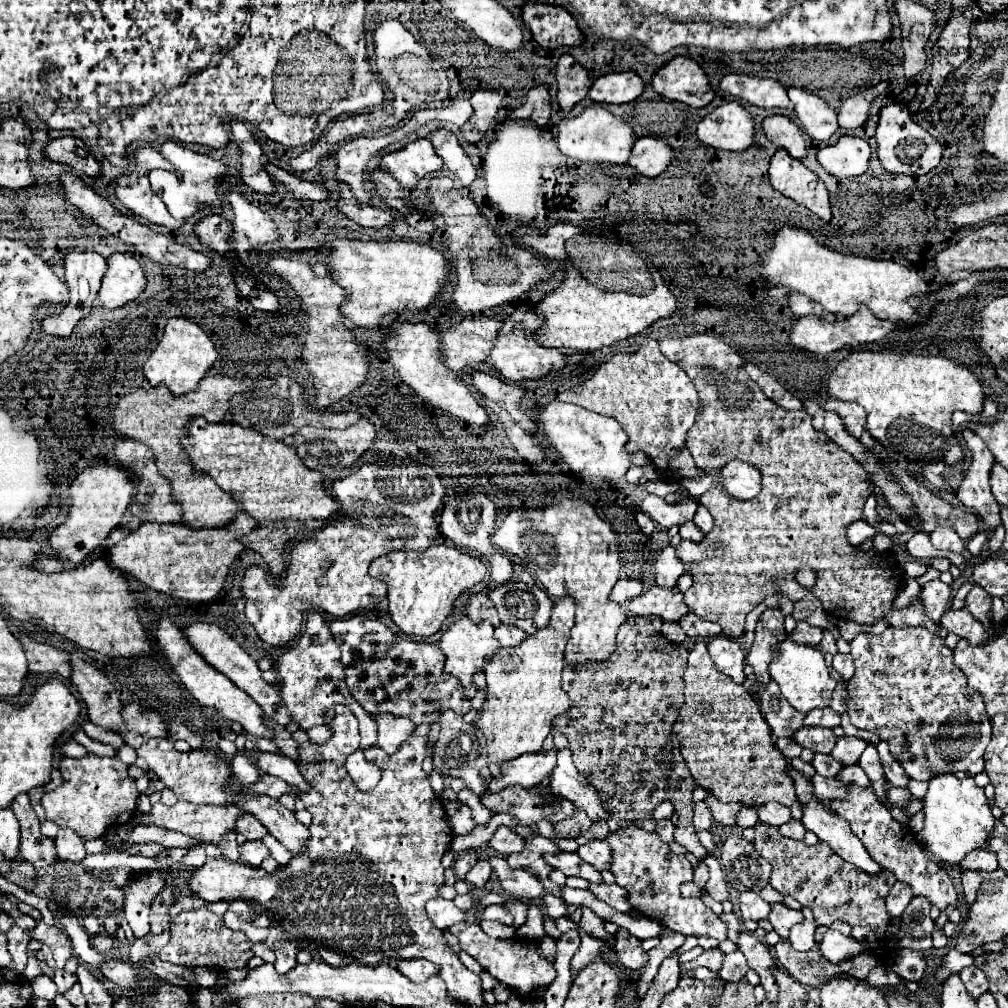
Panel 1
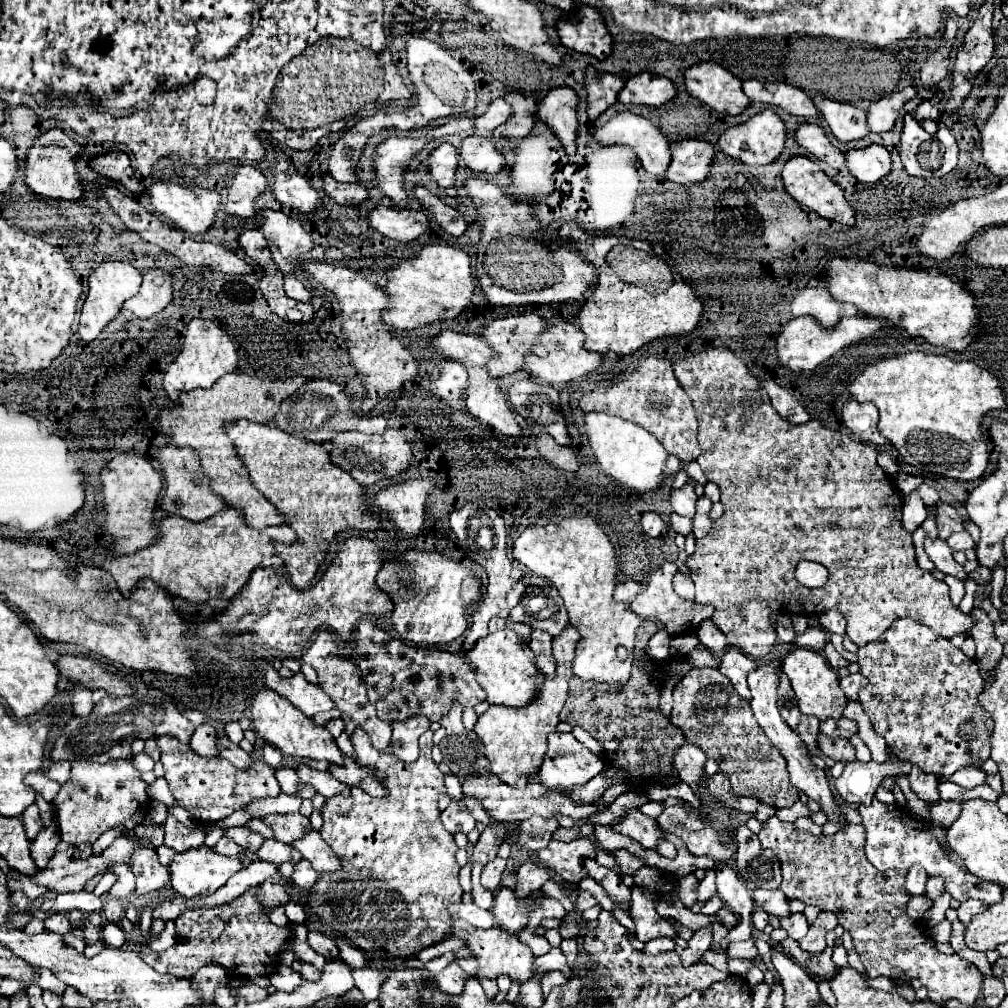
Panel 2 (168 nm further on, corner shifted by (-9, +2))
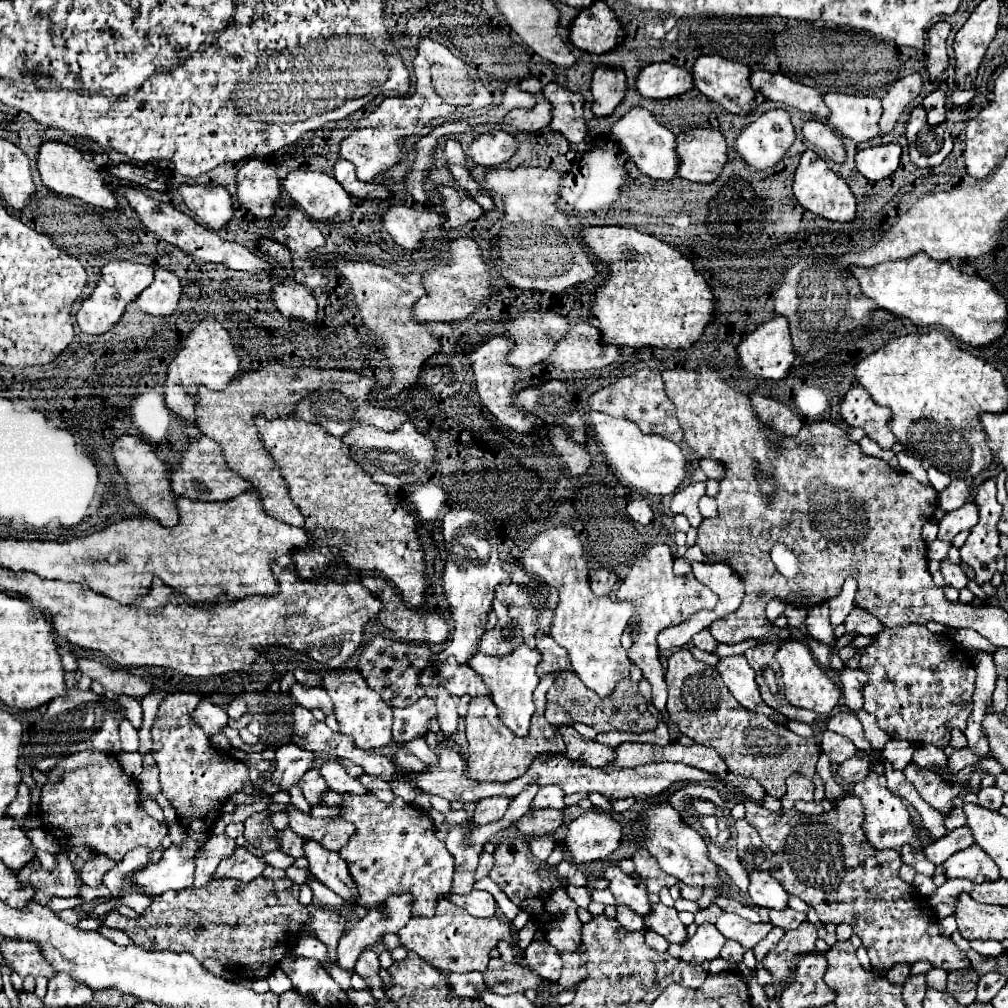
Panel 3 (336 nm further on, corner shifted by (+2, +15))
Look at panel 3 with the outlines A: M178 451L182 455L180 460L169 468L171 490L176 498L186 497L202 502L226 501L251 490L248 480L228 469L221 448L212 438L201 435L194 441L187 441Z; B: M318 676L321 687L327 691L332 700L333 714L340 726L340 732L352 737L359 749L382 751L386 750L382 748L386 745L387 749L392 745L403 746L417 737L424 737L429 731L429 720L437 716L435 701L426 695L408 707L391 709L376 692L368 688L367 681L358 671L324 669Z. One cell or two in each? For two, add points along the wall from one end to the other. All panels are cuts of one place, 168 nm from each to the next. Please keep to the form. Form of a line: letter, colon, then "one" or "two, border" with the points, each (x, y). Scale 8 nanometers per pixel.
A: one
B: two, border (393, 709), (391, 720), (393, 744)

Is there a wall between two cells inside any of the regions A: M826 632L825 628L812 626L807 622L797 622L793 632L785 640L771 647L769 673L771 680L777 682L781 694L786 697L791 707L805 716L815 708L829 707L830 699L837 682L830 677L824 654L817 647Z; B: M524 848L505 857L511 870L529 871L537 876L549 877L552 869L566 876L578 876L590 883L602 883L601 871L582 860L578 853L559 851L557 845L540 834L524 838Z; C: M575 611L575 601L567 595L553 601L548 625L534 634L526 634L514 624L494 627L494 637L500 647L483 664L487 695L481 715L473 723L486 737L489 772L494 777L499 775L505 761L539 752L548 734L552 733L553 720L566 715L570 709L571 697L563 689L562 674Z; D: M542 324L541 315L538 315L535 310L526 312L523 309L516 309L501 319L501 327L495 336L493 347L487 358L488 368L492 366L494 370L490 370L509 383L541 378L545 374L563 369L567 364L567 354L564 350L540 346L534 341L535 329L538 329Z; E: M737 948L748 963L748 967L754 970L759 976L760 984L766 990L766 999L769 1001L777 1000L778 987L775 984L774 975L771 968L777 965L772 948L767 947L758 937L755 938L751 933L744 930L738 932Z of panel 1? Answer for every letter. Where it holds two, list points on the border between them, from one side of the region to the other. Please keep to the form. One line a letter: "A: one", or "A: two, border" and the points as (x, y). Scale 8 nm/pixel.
A: two, border (788, 637), (802, 643), (816, 647)
B: two, border (557, 850), (547, 852), (542, 857), (552, 868)
C: two, border (528, 636), (512, 646), (500, 647)
D: one
E: one

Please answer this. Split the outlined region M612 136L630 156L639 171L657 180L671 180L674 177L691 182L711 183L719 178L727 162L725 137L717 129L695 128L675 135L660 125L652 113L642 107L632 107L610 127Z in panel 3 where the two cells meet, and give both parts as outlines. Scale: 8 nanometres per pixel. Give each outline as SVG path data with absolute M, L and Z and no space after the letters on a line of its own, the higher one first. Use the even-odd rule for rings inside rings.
M634 106L617 119L610 127L610 131L615 140L627 151L630 161L634 162L645 176L665 181L677 177L677 165L679 164L675 151L677 136L673 131L660 125L650 111Z
M695 128L676 136L677 177L699 183L711 183L719 178L727 162L727 144L720 131Z

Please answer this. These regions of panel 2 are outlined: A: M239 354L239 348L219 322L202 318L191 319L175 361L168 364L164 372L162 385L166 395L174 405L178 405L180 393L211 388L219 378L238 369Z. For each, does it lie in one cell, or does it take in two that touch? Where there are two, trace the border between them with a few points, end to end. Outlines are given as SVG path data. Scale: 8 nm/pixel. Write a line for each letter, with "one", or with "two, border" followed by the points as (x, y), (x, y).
A: one

